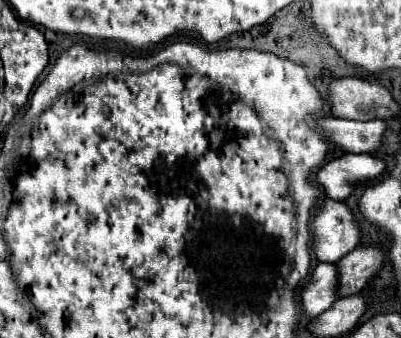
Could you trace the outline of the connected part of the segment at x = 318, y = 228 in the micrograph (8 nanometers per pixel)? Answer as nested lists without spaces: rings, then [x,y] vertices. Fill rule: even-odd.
[[[323,199],[313,215],[313,253],[317,261],[337,263],[359,245],[359,227],[351,209],[343,201]]]

